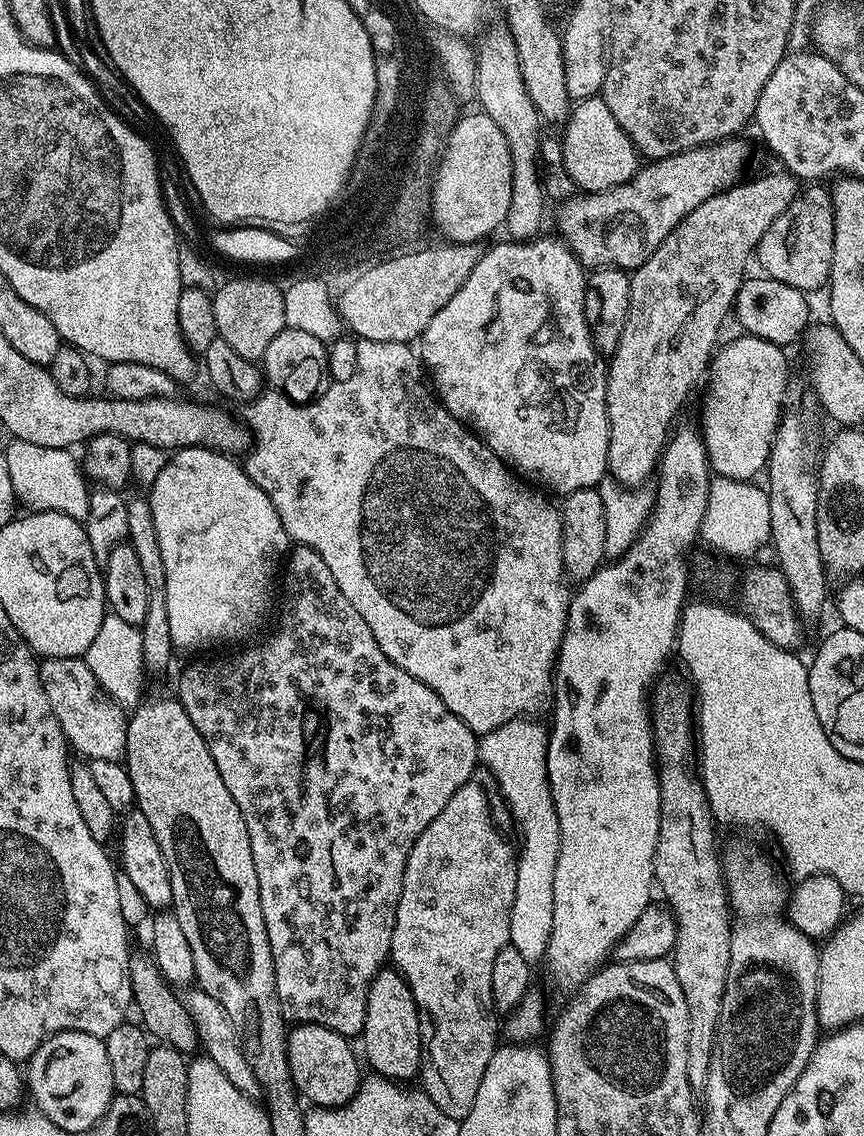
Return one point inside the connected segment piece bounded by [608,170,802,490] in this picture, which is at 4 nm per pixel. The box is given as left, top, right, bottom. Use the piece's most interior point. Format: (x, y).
(679, 298)

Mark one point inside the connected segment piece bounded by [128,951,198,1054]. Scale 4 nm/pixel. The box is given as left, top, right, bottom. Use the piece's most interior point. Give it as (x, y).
(162, 1014)

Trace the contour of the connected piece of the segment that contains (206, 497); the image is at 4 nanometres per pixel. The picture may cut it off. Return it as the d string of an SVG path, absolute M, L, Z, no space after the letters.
M203 446L182 448L171 453L168 464L154 478L147 493L150 510L154 514L154 530L158 534L158 546L162 546L162 566L166 566L166 614L170 614L170 638L177 649L212 648L215 644L228 644L231 640L240 640L243 636L252 636L260 628L260 623L268 616L268 607L272 604L272 579L277 579L282 568L282 561L290 551L290 541L278 518L278 510L266 498L266 494L251 478L244 473L243 467L236 464L231 455L221 454Z

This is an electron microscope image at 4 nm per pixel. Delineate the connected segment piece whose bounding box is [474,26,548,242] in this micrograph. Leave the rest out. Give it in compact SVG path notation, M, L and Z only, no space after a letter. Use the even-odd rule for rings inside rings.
M507 26L490 28L483 33L483 36L485 35L484 41L480 44L480 50L478 48L474 94L480 99L481 105L479 104L479 107L484 115L492 119L494 126L498 126L498 130L502 130L502 134L510 146L510 156L512 158L512 198L510 200L506 229L508 228L509 234L512 235L509 237L513 241L527 242L537 239L545 231L544 215L548 212L548 204L544 201L544 184L540 181L540 168L536 165L540 160L540 124L542 125L542 117L539 110L534 106L534 102L526 88L516 42L512 37L511 29Z

